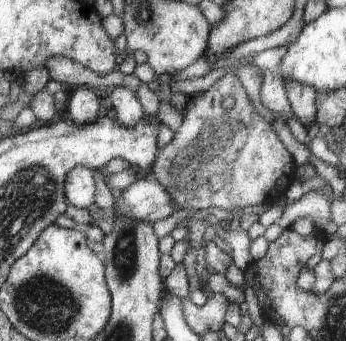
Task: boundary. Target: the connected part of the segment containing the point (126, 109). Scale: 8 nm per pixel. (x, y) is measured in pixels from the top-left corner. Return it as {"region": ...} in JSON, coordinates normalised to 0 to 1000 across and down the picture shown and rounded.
{"region":[[[341,252],[315,279],[324,308],[324,340],[355,372],[396,372],[422,346],[413,302],[402,296],[396,273],[373,255]]]}

